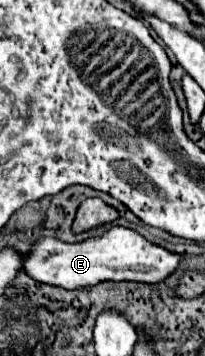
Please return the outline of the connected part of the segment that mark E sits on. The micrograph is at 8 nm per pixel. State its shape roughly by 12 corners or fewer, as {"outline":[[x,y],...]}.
{"outline":[[135,230],[81,244],[37,238],[25,272],[77,290],[105,280],[155,284],[181,256]]}

